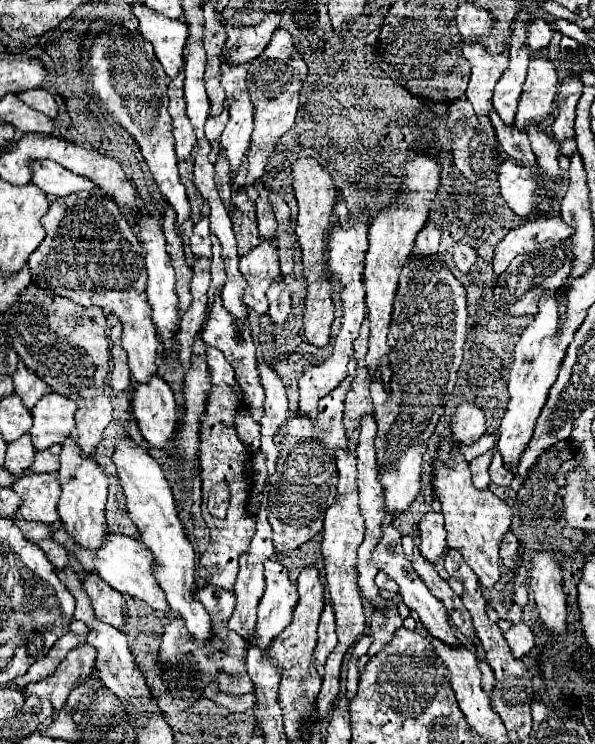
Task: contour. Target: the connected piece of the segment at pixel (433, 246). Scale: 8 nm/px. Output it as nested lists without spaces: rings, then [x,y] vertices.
[[[427,223],[419,233],[417,233],[417,241],[413,247],[413,253],[423,255],[423,253],[437,253],[439,247],[439,239],[441,239],[441,229],[433,223]]]

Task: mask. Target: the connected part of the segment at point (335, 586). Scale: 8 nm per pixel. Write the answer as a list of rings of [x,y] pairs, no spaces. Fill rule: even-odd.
[[[337,449],[335,451],[335,461],[337,461],[337,471],[339,471],[339,483],[337,483],[337,497],[335,503],[327,509],[325,513],[325,527],[323,527],[323,557],[325,557],[325,577],[327,577],[327,587],[329,587],[329,597],[331,605],[335,611],[335,621],[337,621],[337,637],[339,643],[331,651],[325,663],[325,673],[323,673],[323,687],[317,697],[317,717],[323,719],[325,715],[331,713],[333,701],[339,695],[339,669],[341,661],[345,657],[345,651],[349,645],[357,641],[357,637],[363,635],[365,631],[365,615],[363,615],[363,605],[357,589],[357,549],[363,543],[365,537],[365,523],[359,513],[359,503],[357,503],[357,467],[355,467],[355,453]]]

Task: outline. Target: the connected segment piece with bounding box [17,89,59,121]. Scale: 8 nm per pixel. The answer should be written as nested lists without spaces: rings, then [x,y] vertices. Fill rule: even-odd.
[[[27,89],[23,93],[17,95],[25,105],[29,105],[31,109],[37,109],[41,113],[45,113],[49,119],[57,119],[57,103],[53,99],[53,95],[45,89]]]

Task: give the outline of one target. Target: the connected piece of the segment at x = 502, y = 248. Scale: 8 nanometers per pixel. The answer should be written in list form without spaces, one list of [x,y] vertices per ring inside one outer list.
[[[561,215],[543,217],[537,221],[525,221],[521,227],[511,229],[511,233],[507,233],[507,237],[495,249],[495,257],[493,257],[495,277],[499,277],[517,255],[535,249],[543,241],[567,239],[571,237],[571,229],[573,228],[561,219]]]

